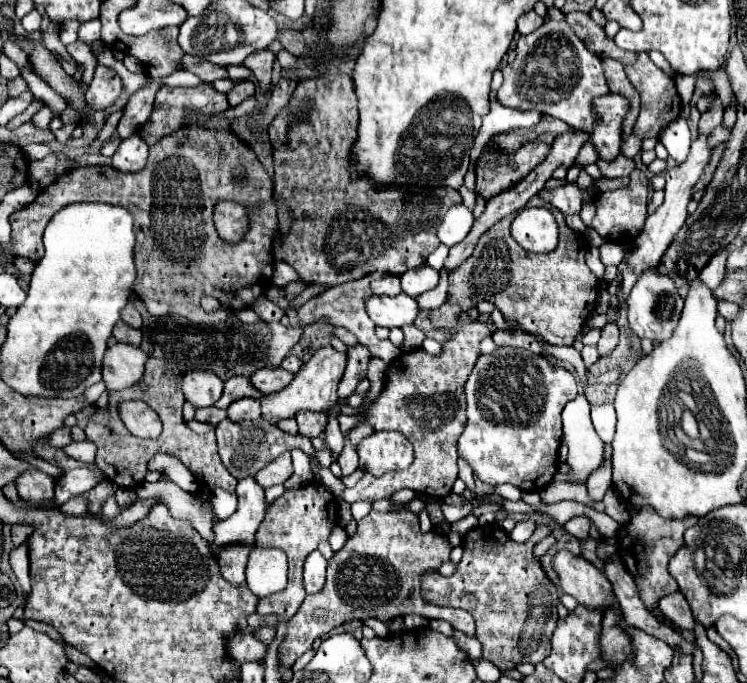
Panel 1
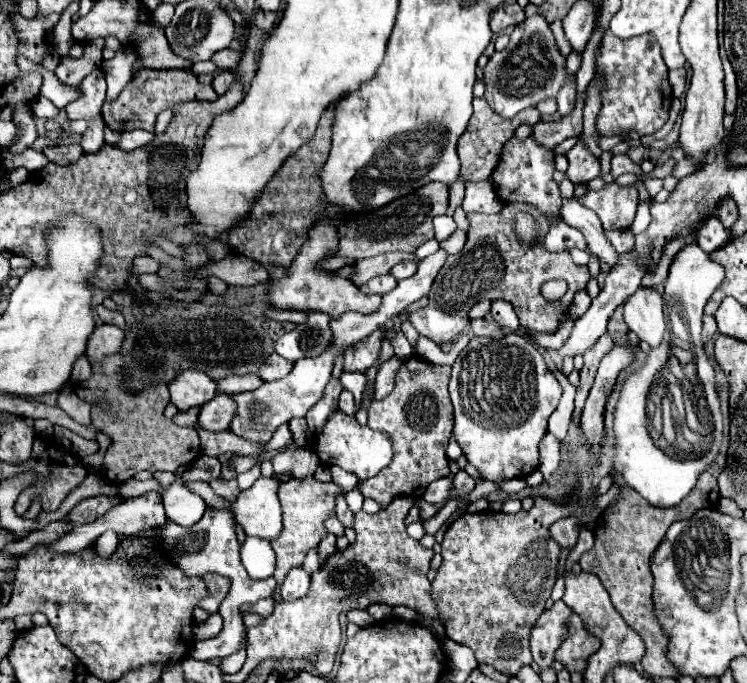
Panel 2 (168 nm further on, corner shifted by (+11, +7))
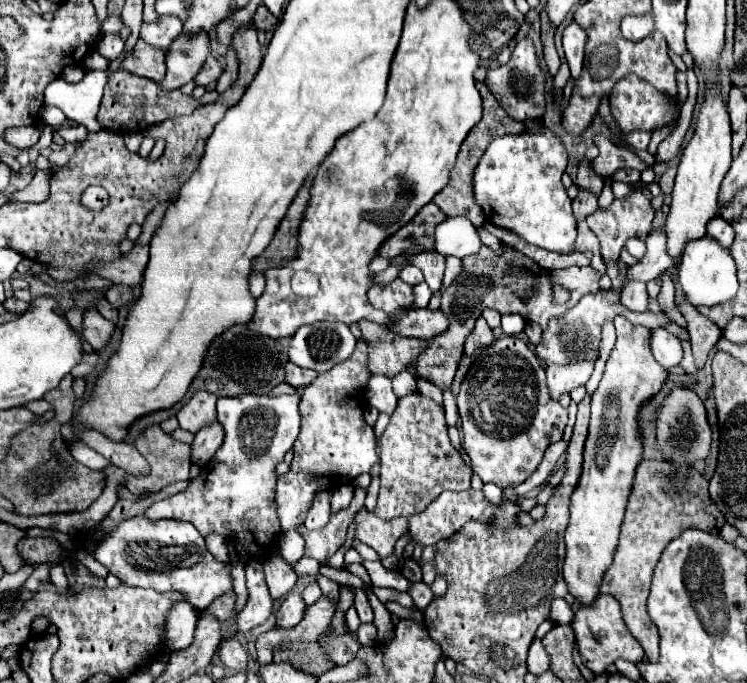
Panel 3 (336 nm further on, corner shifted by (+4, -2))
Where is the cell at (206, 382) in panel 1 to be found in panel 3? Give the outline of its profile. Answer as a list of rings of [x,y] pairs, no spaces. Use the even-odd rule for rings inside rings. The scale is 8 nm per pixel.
[[[197,390],[191,396],[191,400],[177,412],[179,426],[183,430],[193,432],[193,434],[199,432],[203,426],[211,424],[217,418],[215,402],[217,402],[217,396],[215,394],[205,392],[205,390]]]

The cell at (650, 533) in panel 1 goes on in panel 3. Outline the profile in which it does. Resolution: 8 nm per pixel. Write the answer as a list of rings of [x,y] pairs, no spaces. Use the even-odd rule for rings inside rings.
[[[643,460],[637,466],[613,564],[603,574],[599,586],[601,594],[611,594],[621,604],[623,622],[643,646],[649,662],[659,660],[659,634],[647,614],[647,596],[649,596],[651,576],[663,548],[687,528],[701,528],[709,534],[717,534],[725,524],[725,516],[719,512],[719,508],[713,504],[709,496],[709,482],[695,468],[691,468],[685,488],[679,494],[665,492],[669,488],[665,488],[663,476],[669,476],[669,472],[673,472],[673,466],[659,460]]]

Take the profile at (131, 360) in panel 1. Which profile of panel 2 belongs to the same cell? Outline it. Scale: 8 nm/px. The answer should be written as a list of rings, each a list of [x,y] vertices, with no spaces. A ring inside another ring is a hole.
[[[96,325],[94,333],[88,339],[88,347],[86,347],[90,361],[102,359],[104,355],[110,355],[110,353],[116,353],[122,345],[122,339],[124,339],[124,333],[120,327]]]

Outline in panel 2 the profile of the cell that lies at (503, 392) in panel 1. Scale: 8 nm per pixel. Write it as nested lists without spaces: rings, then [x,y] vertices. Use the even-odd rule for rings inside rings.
[[[508,333],[502,339],[474,337],[464,351],[460,351],[450,375],[450,399],[454,405],[454,435],[462,447],[468,463],[488,481],[506,481],[528,475],[538,467],[538,443],[546,433],[548,417],[562,397],[558,379],[546,367],[540,351],[520,333]]]

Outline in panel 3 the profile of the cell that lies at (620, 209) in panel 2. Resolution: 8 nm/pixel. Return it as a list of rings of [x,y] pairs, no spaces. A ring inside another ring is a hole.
[[[633,192],[633,194],[629,194],[627,198],[621,198],[621,200],[615,198],[609,208],[597,208],[591,216],[587,216],[589,228],[595,232],[595,236],[601,242],[601,256],[603,256],[603,260],[611,262],[611,260],[619,258],[619,252],[621,252],[623,244],[629,238],[633,238],[633,236],[645,240],[645,236],[651,230],[653,214],[655,214],[655,210],[651,206],[651,200],[645,194],[641,194],[641,192]]]

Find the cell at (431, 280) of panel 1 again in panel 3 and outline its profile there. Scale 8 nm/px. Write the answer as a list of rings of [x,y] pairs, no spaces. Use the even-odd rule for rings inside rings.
[[[413,266],[403,268],[403,270],[401,270],[401,274],[399,274],[399,278],[401,278],[403,282],[411,284],[411,286],[415,286],[415,284],[423,282],[423,274],[419,272],[419,268],[413,268]]]

